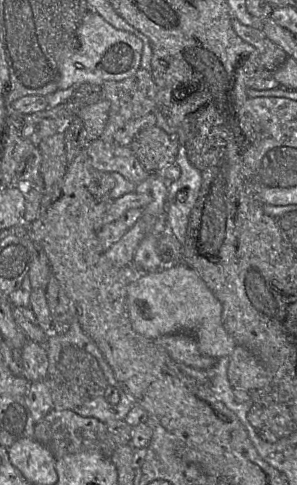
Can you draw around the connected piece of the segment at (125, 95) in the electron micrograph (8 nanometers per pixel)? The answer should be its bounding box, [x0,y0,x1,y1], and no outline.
[99,68,156,142]

